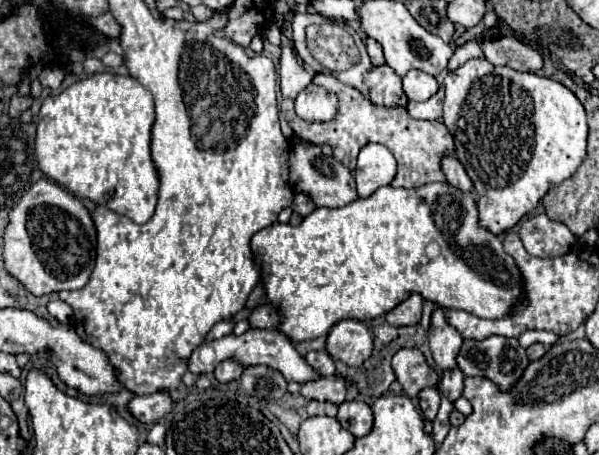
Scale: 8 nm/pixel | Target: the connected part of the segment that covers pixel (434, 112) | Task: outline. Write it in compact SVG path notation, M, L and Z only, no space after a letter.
M444 87L438 89L436 95L432 95L428 101L422 103L408 103L408 113L414 119L426 119L426 121L436 121L442 117L442 101L444 101Z

